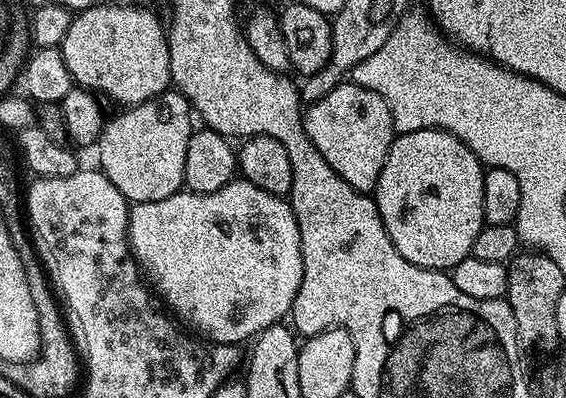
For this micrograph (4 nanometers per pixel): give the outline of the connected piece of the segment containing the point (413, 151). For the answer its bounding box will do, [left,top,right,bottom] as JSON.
[372,130,484,272]

